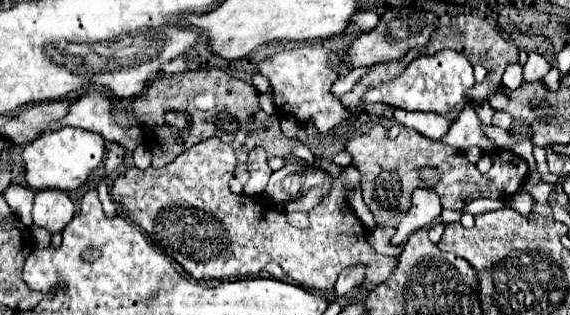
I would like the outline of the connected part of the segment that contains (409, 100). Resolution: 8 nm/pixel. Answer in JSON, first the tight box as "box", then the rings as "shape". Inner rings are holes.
{"box":[363,49,475,121],"shape":[[[443,49],[435,55],[423,55],[409,63],[405,73],[393,81],[387,81],[375,89],[369,89],[363,97],[367,103],[387,103],[405,111],[433,111],[449,121],[455,121],[459,111],[469,105],[465,91],[475,83],[473,67],[465,55]]]}

